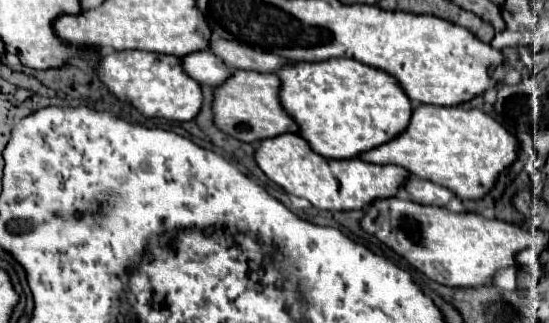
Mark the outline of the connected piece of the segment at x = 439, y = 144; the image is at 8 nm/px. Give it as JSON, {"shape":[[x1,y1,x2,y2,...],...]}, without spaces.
{"shape":[[418,105,408,127,388,143,362,151,360,159,380,165,404,167,412,177,448,187,462,201,484,197,502,169,518,153,518,141,482,109]]}

